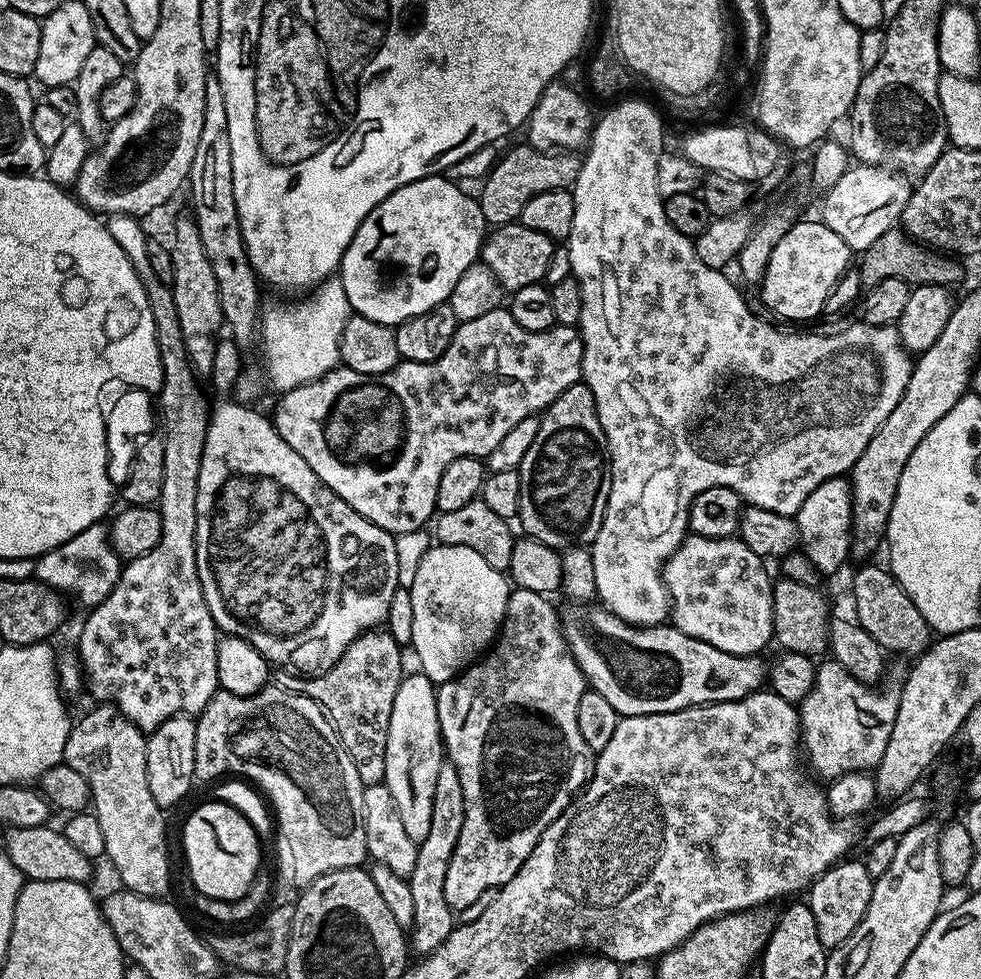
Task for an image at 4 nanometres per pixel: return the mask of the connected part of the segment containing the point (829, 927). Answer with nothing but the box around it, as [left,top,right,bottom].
[807,858,874,950]

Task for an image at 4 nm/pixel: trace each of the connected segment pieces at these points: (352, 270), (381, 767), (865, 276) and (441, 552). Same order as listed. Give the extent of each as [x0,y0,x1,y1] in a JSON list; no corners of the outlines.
[[338,174,486,326],[274,630,406,786],[859,227,964,291],[408,543,510,686]]

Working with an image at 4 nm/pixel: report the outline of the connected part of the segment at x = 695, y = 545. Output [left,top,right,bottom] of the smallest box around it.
[664,534,773,656]

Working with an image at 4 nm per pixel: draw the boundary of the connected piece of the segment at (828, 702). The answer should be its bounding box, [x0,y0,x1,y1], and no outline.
[798,658,900,782]

